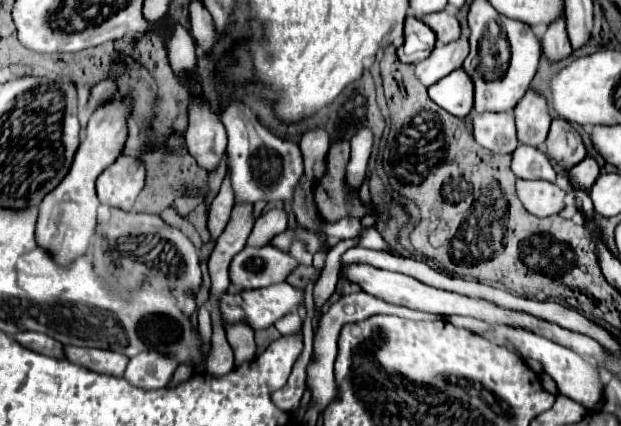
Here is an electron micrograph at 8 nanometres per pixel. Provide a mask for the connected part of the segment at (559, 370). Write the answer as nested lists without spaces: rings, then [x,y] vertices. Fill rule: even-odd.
[[[453,316],[453,318],[447,318],[453,326],[457,328],[463,328],[463,330],[469,330],[485,340],[491,340],[495,346],[511,346],[519,356],[523,358],[529,358],[529,360],[537,360],[541,366],[543,366],[543,372],[549,374],[557,388],[559,388],[559,394],[583,404],[587,410],[595,408],[601,400],[601,392],[603,392],[603,386],[601,386],[601,376],[599,376],[599,370],[593,362],[587,362],[583,360],[579,354],[575,354],[573,350],[565,348],[565,346],[559,346],[539,334],[533,334],[531,330],[525,330],[525,328],[517,328],[517,326],[501,326],[501,324],[489,324],[489,322],[481,322],[479,318],[461,318],[461,316]]]

